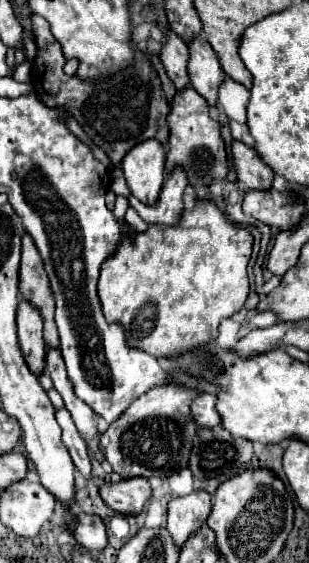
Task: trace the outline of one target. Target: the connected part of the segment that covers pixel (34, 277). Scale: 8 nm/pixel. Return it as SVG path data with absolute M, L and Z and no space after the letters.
M23 233L23 245L21 245L19 291L29 303L33 303L41 311L41 317L43 317L43 323L45 323L47 345L59 347L59 335L57 335L57 327L55 327L55 321L53 321L55 303L53 303L49 279L47 279L47 273L43 269L41 255L39 255L33 239L27 233Z

